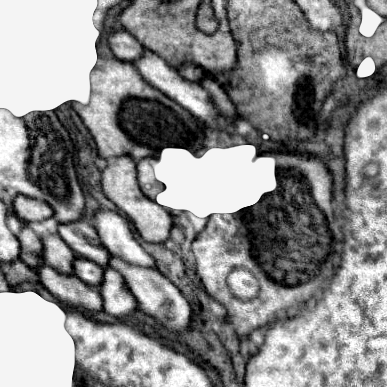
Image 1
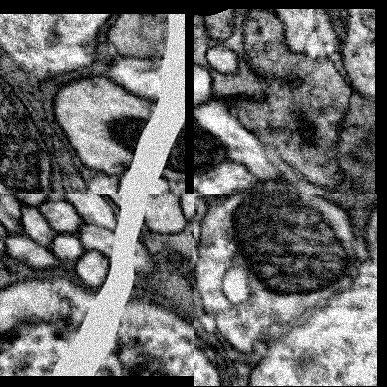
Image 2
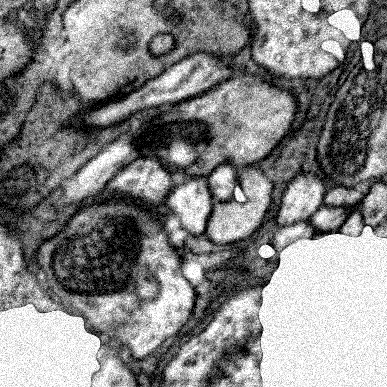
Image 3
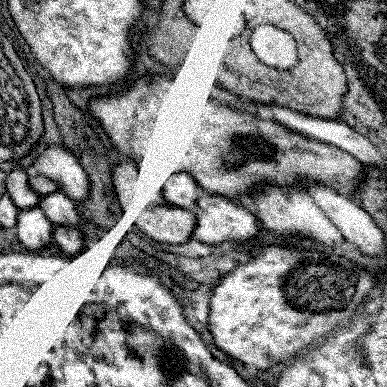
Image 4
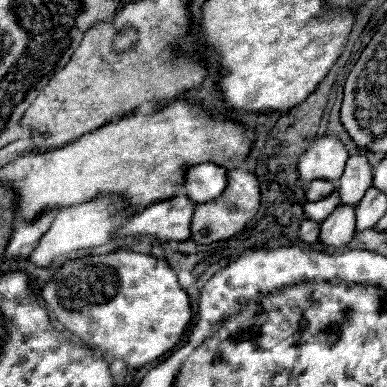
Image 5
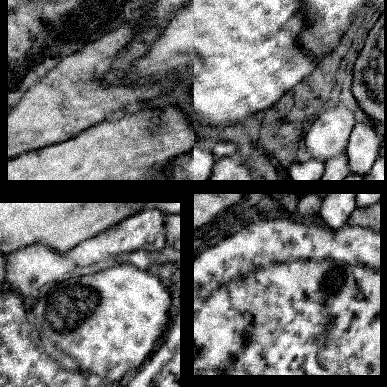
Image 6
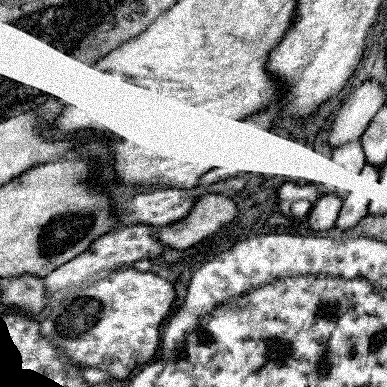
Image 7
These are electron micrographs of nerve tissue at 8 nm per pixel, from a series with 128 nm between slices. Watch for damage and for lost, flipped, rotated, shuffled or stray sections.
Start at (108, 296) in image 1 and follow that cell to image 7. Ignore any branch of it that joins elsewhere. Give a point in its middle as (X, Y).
(323, 216)

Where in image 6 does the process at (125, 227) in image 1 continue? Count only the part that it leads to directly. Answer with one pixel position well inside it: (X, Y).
(327, 138)

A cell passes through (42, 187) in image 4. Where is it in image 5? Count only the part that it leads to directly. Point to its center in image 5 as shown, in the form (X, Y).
(318, 189)

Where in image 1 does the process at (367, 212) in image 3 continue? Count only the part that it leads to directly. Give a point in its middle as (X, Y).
(30, 248)

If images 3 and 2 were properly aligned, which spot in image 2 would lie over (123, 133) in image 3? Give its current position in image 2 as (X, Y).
(262, 145)

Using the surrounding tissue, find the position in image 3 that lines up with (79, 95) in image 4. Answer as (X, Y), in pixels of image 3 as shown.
(291, 103)

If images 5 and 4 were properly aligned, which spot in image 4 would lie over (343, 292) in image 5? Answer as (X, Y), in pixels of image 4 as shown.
(21, 280)

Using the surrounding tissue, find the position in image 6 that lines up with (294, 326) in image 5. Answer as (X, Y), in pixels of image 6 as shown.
(286, 314)

